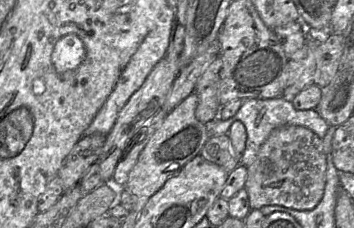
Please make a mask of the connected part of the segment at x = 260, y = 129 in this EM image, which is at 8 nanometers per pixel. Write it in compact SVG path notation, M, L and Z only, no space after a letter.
M282 97L271 99L246 99L243 101L242 106L233 117L227 120L223 120L218 117L210 122L205 123L205 125L209 136L211 137L227 134L231 125L235 121L242 122L246 128L246 147L239 163L246 167L250 166L254 162L261 146L267 140L270 133L276 128L285 125L302 126L310 129L322 139L330 127L330 125L321 117L316 109L297 110L294 108L291 101L288 101Z

